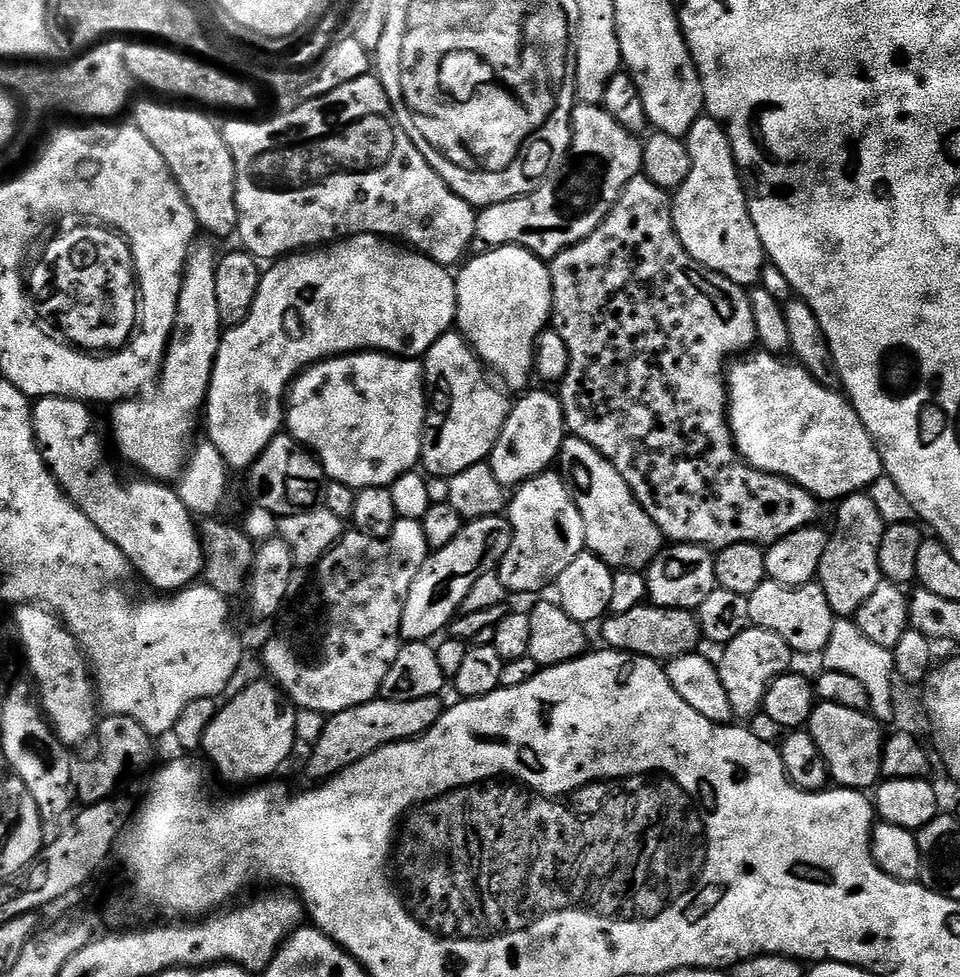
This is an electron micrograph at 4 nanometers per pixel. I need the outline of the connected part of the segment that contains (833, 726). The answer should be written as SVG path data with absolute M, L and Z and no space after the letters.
M820 702L812 709L812 716L807 720L806 728L811 732L826 762L833 785L857 790L872 790L877 787L882 776L880 763L886 736L885 733L880 733L882 724L875 716L867 711L859 712L846 706Z

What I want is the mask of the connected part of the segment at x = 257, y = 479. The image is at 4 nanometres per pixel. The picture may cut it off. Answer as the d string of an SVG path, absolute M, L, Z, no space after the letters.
M278 434L262 450L262 454L252 467L247 469L248 492L252 495L252 504L262 510L272 512L277 518L290 518L296 512L306 512L321 503L326 477L319 459L309 452L291 434Z

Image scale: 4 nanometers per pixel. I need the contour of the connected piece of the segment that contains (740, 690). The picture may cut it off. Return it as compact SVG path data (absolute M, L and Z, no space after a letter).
M748 627L738 638L734 638L730 643L723 645L724 652L718 659L722 686L726 690L726 698L730 698L733 717L752 716L755 712L759 713L764 706L764 696L767 694L768 687L777 676L787 673L793 666L792 659L794 653L792 647L774 630Z

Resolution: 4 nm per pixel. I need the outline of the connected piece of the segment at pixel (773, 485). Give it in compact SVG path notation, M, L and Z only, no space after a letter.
M646 175L635 176L622 190L618 202L612 207L608 217L586 239L562 250L550 262L552 273L550 324L560 335L562 342L566 342L566 350L570 354L570 366L558 385L560 404L564 407L564 423L571 435L579 440L585 440L590 446L598 449L614 465L618 474L622 474L622 478L635 494L636 501L646 510L646 514L650 514L665 541L672 544L701 544L703 548L709 550L719 550L735 544L767 546L773 544L775 540L781 540L794 530L815 525L819 521L816 519L820 516L822 504L812 493L798 486L793 480L753 468L744 461L736 449L736 444L732 440L732 428L728 425L726 365L733 358L747 353L757 343L754 310L750 310L750 298L745 289L730 282L730 278L690 258L674 227L672 202L673 197L669 189L654 186L654 182L650 182L650 178Z

